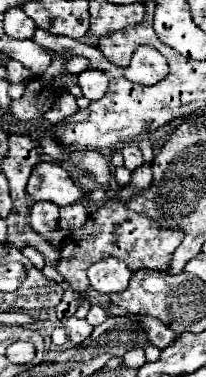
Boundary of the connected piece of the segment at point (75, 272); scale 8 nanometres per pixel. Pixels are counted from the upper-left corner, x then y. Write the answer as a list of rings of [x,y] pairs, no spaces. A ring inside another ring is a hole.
[[[116,197],[106,199],[102,203],[102,207],[84,223],[84,227],[80,227],[78,231],[72,231],[64,239],[64,247],[60,249],[62,257],[60,257],[58,265],[56,265],[56,269],[72,285],[72,289],[82,295],[82,303],[80,303],[80,309],[76,311],[76,317],[80,317],[80,319],[86,317],[86,313],[90,309],[90,303],[84,297],[84,293],[88,289],[86,271],[88,271],[88,267],[92,263],[102,261],[106,257],[118,257],[132,271],[138,271],[138,269],[166,271],[166,267],[170,267],[170,259],[172,259],[176,247],[182,243],[182,239],[184,239],[182,229],[160,227],[150,217],[138,215],[136,211],[126,209],[122,203],[116,201]],[[100,217],[102,217],[102,225],[100,225]]]

